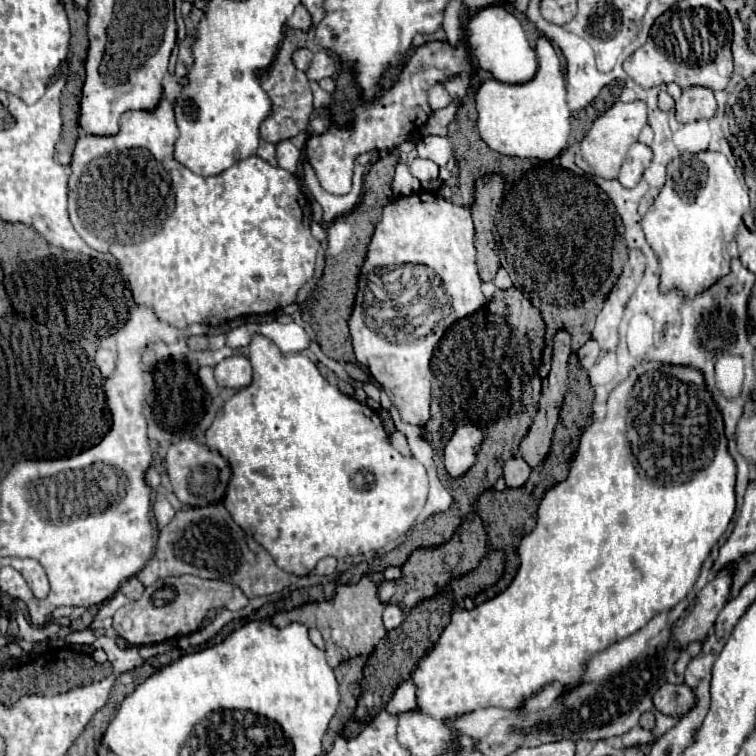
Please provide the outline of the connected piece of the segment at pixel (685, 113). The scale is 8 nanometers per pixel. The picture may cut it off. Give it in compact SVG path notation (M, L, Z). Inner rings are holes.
M691 86L683 90L681 100L677 102L677 120L679 122L695 122L703 118L713 118L717 110L717 102L713 92L703 86Z

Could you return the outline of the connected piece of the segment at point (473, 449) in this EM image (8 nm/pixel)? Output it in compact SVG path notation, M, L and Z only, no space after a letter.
M461 418L461 422L457 422L455 432L451 434L443 450L445 470L451 478L463 476L477 462L483 438L483 430L475 422L471 422L471 418Z

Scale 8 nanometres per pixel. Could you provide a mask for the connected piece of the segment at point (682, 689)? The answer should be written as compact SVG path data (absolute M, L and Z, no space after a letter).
M663 684L655 698L655 708L669 716L685 716L696 704L696 696L687 684Z

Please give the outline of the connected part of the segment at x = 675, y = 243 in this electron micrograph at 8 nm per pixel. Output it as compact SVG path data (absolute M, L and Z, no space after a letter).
M699 152L673 160L667 166L667 184L643 216L643 232L661 266L661 294L677 290L693 298L729 274L729 244L747 210L749 194L723 154Z

